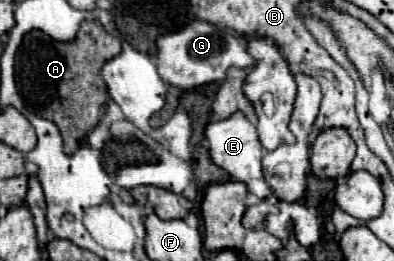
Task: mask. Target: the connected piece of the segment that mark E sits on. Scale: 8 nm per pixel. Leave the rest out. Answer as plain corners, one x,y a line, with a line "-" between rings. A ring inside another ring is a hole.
234,113
228,119
208,123
206,127
206,139
210,143
210,155
216,165
226,169
236,181
242,181
248,185
248,191
254,193
260,199
266,199
272,195
272,189
264,181
262,173
262,145
256,133
256,127
244,117
244,113

